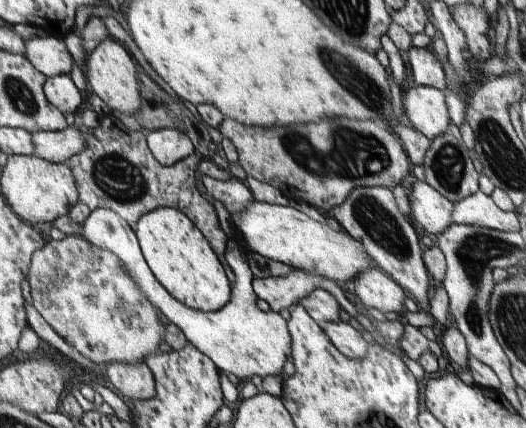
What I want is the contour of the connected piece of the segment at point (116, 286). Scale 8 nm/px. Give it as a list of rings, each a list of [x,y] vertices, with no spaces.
[[[66,235],[61,240],[51,240],[40,250],[32,255],[32,265],[29,270],[28,296],[34,305],[34,308],[41,314],[41,317],[69,344],[72,345],[79,353],[91,360],[97,365],[109,365],[110,363],[136,364],[144,362],[153,354],[159,352],[159,345],[164,341],[165,324],[159,320],[159,310],[150,302],[150,299],[144,294],[140,285],[128,274],[124,263],[120,257],[112,251],[94,246],[83,237],[83,235]]]

